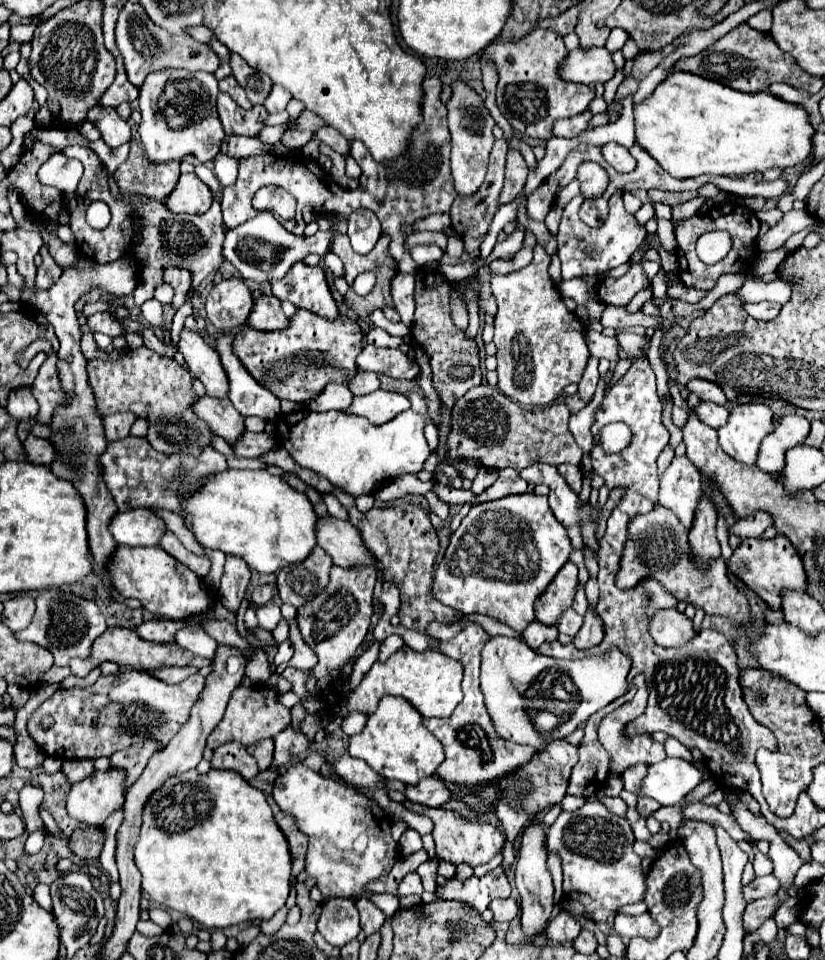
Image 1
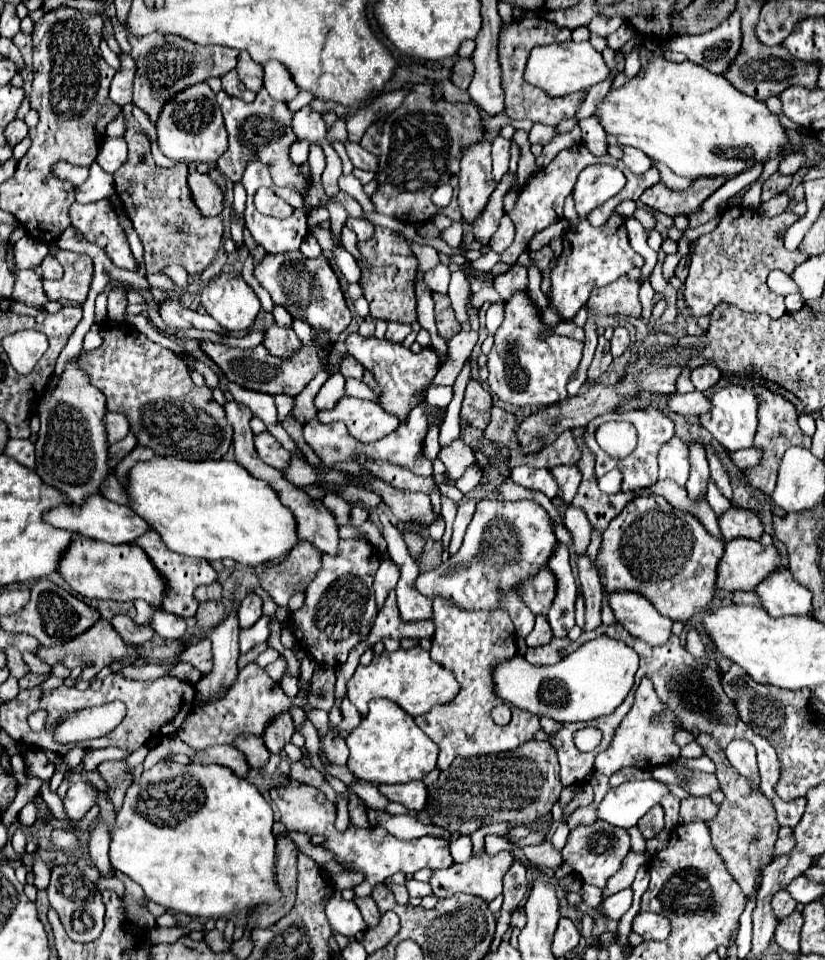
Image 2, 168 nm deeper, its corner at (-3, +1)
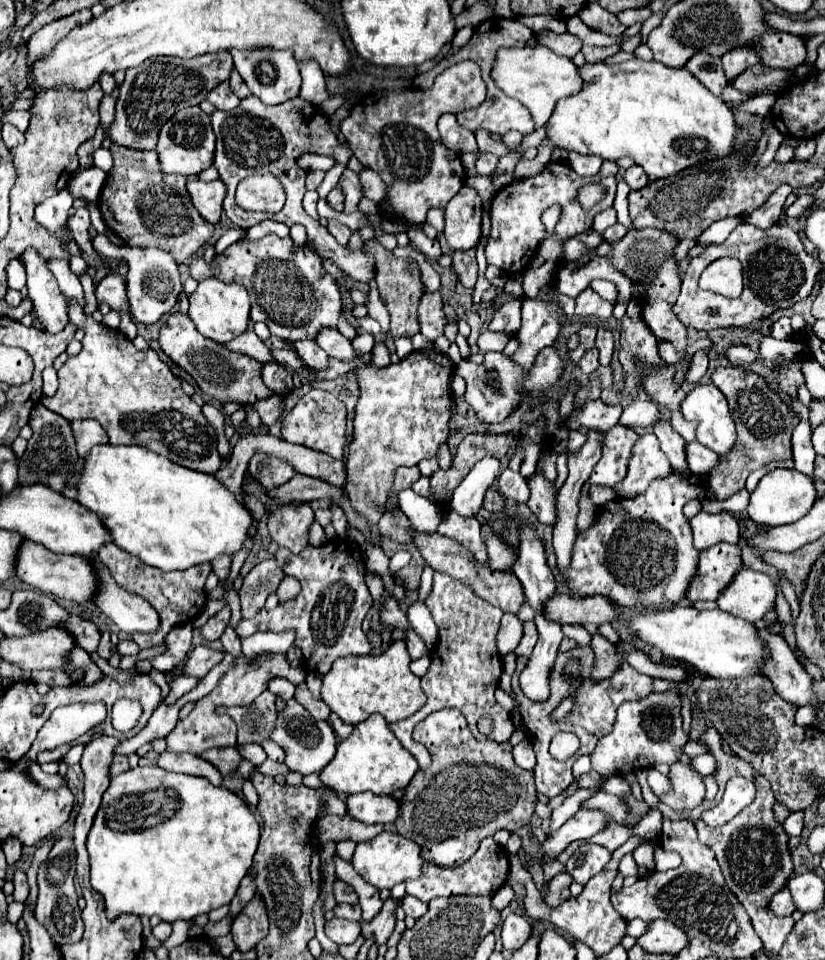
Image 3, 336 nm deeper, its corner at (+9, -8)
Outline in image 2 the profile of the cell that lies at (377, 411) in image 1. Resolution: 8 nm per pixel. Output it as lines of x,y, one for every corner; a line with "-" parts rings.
344,395
334,409
318,411
314,419
318,419
320,423
342,421
348,427
350,435
354,435
354,439
362,443
372,443
374,439
382,439
400,425
398,419
382,411
378,403
348,395

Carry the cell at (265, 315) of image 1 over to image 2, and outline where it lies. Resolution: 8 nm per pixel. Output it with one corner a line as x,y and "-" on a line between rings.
276,323
264,331
264,347
270,351
270,355
294,355
294,351
298,351
298,347
302,345
300,339
296,337
296,333
292,329
282,329

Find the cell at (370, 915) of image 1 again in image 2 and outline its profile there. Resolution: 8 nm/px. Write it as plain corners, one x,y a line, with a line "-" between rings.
354,897
354,903
360,909
360,913
362,913
368,927
374,927
380,921
380,911
378,911
372,897

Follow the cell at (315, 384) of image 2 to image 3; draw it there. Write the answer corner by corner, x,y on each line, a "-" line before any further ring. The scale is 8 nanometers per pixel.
270,234
270,236
264,236
262,240
256,240
256,242
238,240
232,246
228,246
224,250
224,254
216,256
212,264
206,264
202,258
194,258
192,266
190,266
190,276
196,280
216,276
226,284
232,284
232,282
242,284
250,292
250,302
252,302
250,318
254,322
264,322
270,328
272,336
278,336
286,342
316,340
316,336
320,334
322,328
336,328
338,326
338,318
342,312
342,298
340,298
340,290
338,290
336,280
324,270
322,260
318,256
314,256
308,246
298,248
298,246
294,246
292,238
278,238
276,234

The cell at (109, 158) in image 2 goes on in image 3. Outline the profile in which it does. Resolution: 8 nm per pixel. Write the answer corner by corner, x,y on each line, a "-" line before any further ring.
92,166
92,168
82,170
76,176
72,176
72,180
68,184
68,190
70,190
74,200
84,198
88,202
96,202
104,180
106,180
106,172
102,172
100,168

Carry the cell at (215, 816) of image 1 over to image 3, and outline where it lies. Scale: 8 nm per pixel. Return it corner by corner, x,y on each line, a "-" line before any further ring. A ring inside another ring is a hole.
138,766
110,780
88,836
90,884
106,900
108,918
118,914
158,916
164,922
192,920
214,908
230,904
242,878
252,866
260,840
260,826
244,800
234,792
212,786
208,780
174,774
156,766
-
166,812
174,812
166,818

